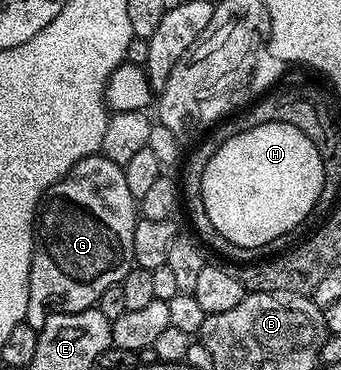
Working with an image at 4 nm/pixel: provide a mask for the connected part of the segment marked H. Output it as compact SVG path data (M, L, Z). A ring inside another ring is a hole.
M258 125L230 137L230 141L223 143L218 153L210 157L200 178L200 192L206 205L206 217L210 217L210 225L214 225L214 229L218 229L226 241L239 247L259 249L282 238L287 231L294 230L308 214L316 211L316 203L324 192L325 160L314 141L310 141L302 129L294 129L294 125Z

